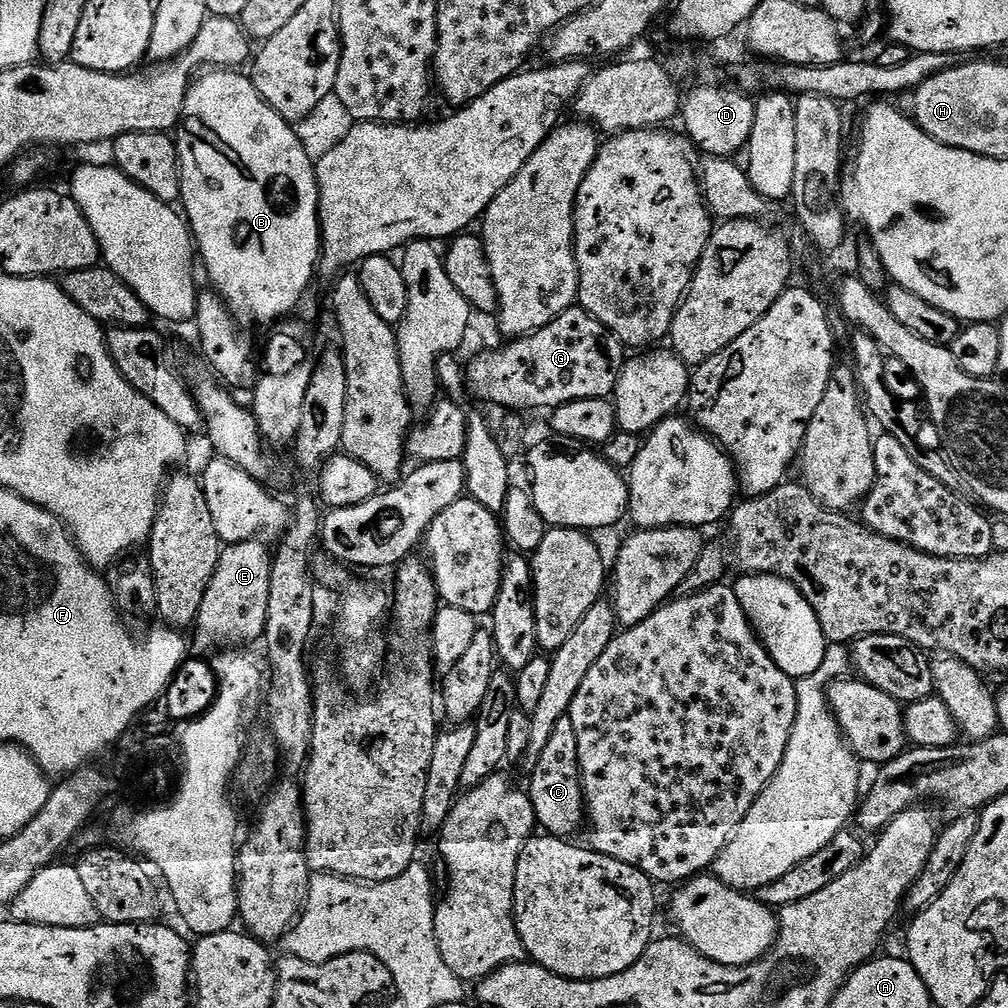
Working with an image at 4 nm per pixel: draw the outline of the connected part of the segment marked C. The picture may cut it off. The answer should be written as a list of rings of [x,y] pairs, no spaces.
[[[571,715],[558,718],[558,722],[554,722],[554,734],[550,734],[550,742],[542,746],[535,759],[532,781],[526,785],[526,791],[534,806],[537,825],[549,836],[575,837],[575,832],[580,827],[585,827],[586,809],[584,783],[580,777],[578,762],[578,734],[574,734]]]

